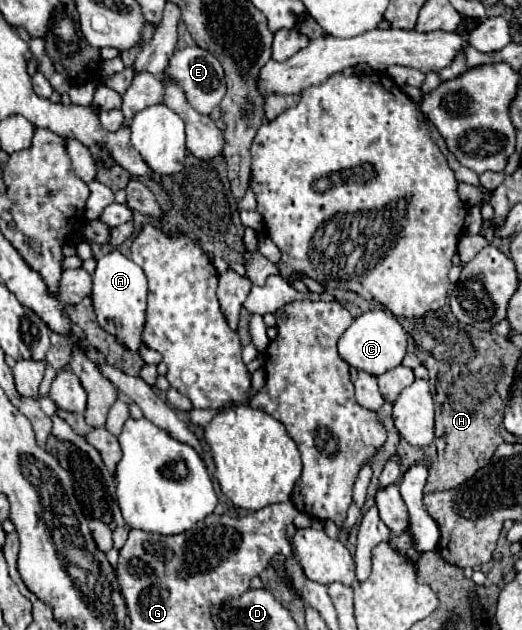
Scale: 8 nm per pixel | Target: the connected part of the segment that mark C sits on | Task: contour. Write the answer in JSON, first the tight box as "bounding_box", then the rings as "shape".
{"bounding_box":[339,309,407,375],"shape":[[[373,309],[357,317],[351,327],[339,339],[339,357],[353,369],[365,371],[369,375],[383,375],[397,365],[401,365],[407,349],[407,335],[403,327],[395,321],[395,317],[387,315],[383,309]]]}

